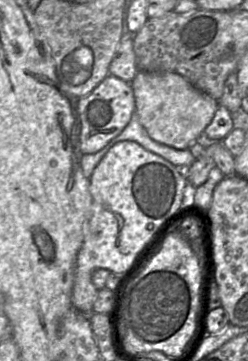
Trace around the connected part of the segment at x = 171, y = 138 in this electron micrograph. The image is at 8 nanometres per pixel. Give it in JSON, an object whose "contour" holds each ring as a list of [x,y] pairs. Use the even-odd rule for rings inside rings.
{"contour":[[[139,70],[131,82],[139,122],[154,141],[177,149],[188,149],[211,123],[219,101],[201,91],[185,77],[173,72]]]}

